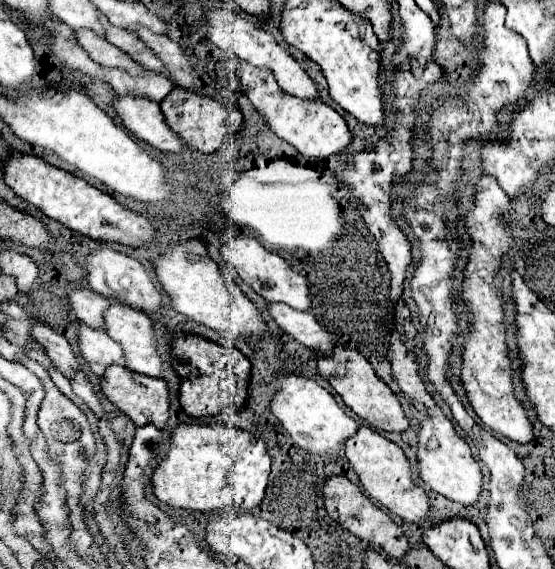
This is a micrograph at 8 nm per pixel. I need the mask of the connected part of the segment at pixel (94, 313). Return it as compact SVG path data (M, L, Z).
M84 288L84 290L70 292L70 304L80 322L84 322L96 330L106 330L104 310L112 304L112 300L92 292L90 288Z

